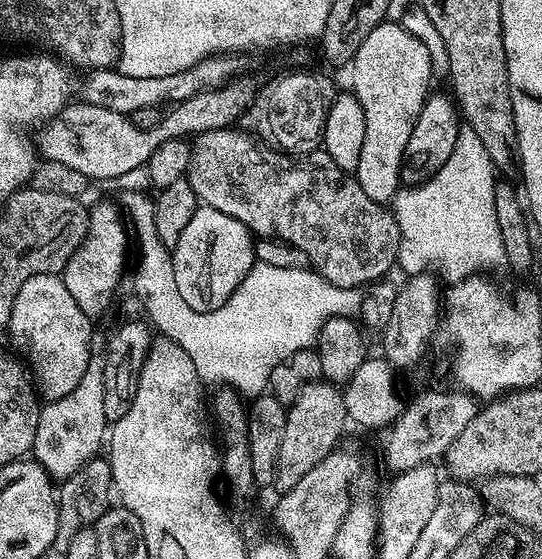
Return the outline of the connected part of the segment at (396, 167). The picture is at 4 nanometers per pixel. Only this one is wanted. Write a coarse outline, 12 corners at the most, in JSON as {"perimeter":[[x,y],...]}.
{"perimeter":[[397,21],[364,36],[352,174],[390,204],[432,93],[428,48]]}

